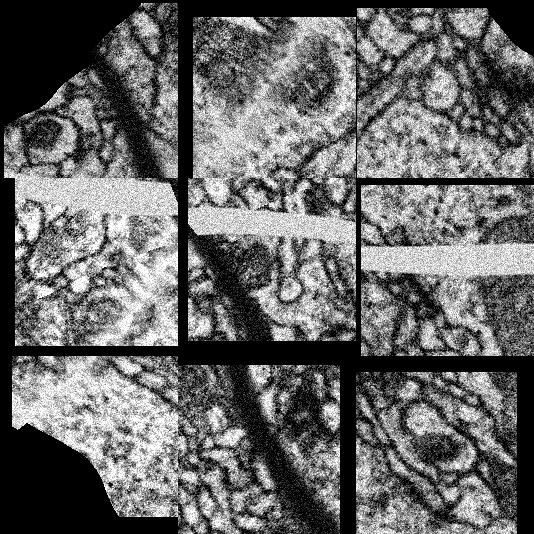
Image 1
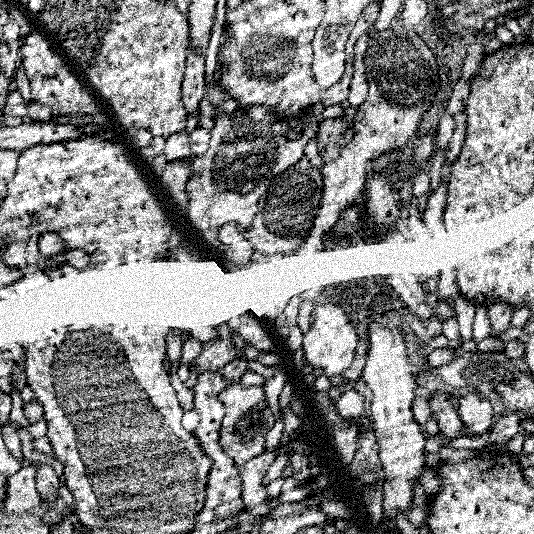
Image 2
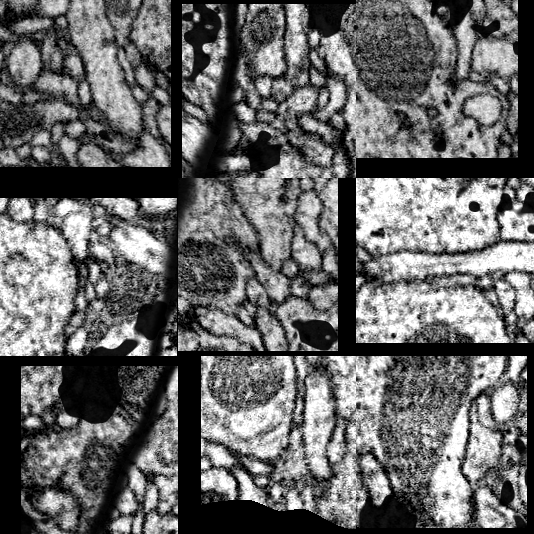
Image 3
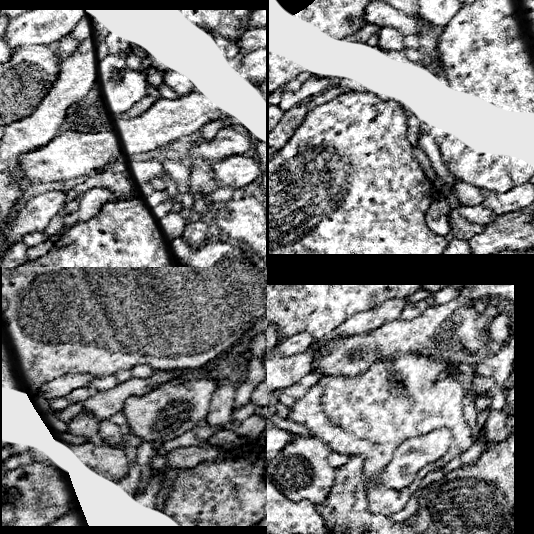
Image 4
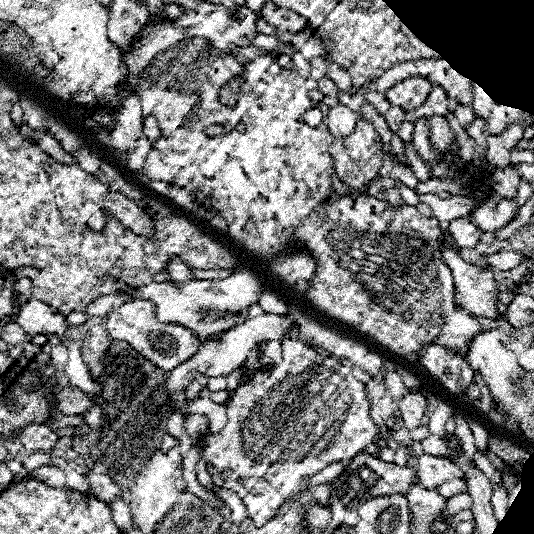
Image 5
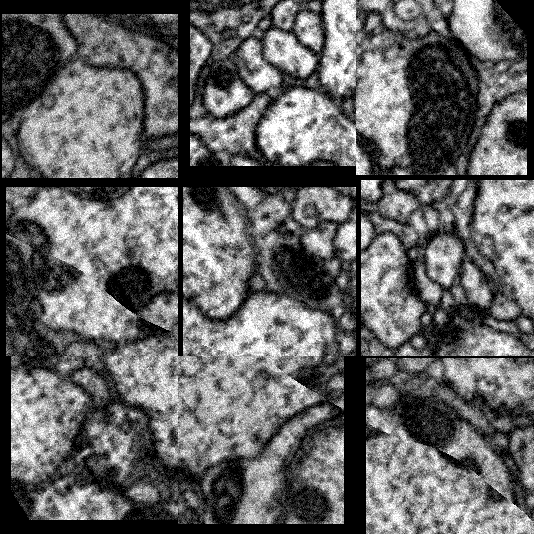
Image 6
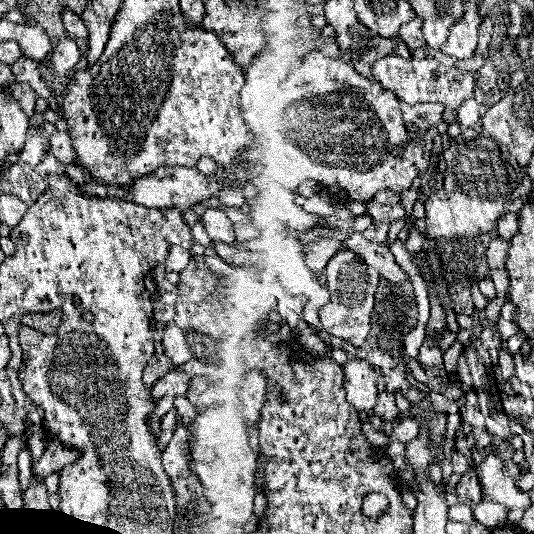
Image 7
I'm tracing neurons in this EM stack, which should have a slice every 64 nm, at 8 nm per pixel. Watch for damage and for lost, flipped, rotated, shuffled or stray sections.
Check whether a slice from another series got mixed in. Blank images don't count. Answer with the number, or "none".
6

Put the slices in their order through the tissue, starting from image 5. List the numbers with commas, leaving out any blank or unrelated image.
5, 7, 1, 3, 2, 4

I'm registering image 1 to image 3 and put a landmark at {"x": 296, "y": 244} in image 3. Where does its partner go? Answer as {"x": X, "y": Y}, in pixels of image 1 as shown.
{"x": 333, "y": 191}

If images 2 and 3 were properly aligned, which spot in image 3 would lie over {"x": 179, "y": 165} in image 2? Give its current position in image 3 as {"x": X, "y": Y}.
{"x": 273, "y": 274}

